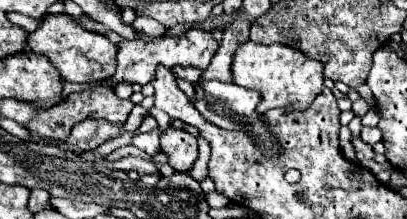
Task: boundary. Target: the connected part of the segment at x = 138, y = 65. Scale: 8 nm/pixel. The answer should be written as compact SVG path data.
M193 30L193 32L187 32L185 36L179 36L177 40L173 38L155 38L155 40L131 40L131 42L121 42L119 44L119 52L117 52L117 70L111 78L103 80L103 82L97 82L97 84L75 84L75 82L69 82L69 80L61 80L61 86L63 86L63 98L61 102L73 94L73 92L81 92L81 90L87 90L87 88L93 88L93 86L109 86L109 88L115 88L119 82L127 82L127 84L141 84L145 86L151 78L153 78L153 72L155 72L155 66L157 64L163 64L167 68L171 66L193 66L193 68L199 68L199 70L205 70L209 66L209 60L213 58L213 52L217 50L217 42L213 40L211 34L207 32L201 32L201 30Z

